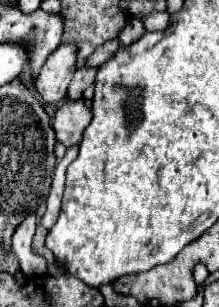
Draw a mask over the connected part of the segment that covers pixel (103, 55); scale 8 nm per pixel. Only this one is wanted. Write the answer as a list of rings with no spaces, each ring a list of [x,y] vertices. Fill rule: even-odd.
[[[113,38],[113,40],[101,44],[101,46],[91,54],[91,58],[87,60],[87,66],[99,66],[101,62],[107,62],[111,56],[115,56],[115,52],[117,52],[119,48],[121,48],[119,38]]]

